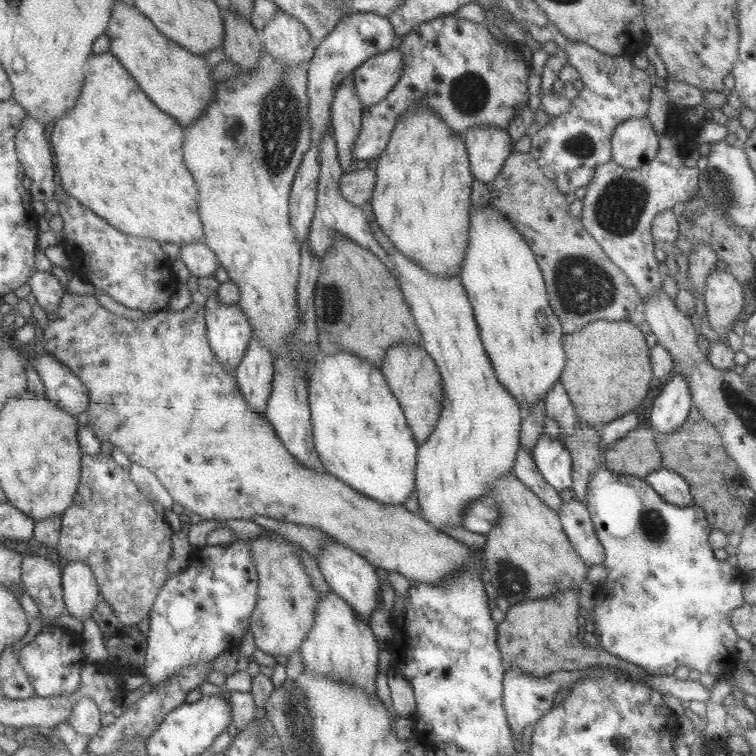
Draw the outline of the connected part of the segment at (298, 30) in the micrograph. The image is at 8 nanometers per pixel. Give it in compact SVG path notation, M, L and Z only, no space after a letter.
M280 9L262 29L265 37L263 49L284 66L307 66L316 43L311 41L307 28Z

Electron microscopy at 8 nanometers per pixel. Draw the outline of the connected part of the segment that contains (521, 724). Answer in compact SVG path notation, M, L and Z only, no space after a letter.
M509 667L504 671L502 680L502 705L505 711L506 721L511 729L511 734L516 746L519 749L521 742L522 730L525 726L535 724L535 721L542 717L547 710L553 707L553 697L558 694L559 688L565 688L573 685L575 681L587 677L586 668L571 671L557 671L554 674L541 678L532 677L523 673L517 667Z

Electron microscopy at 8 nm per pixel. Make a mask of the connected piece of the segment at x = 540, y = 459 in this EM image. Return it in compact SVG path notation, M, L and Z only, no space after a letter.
M545 433L539 435L531 451L533 462L544 482L557 493L572 486L571 457L562 441L551 439Z

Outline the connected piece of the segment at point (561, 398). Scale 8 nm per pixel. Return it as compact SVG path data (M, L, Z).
M557 380L551 389L545 393L545 412L546 416L556 420L560 431L571 431L577 423L577 416L573 414L571 401L563 389L563 385Z

